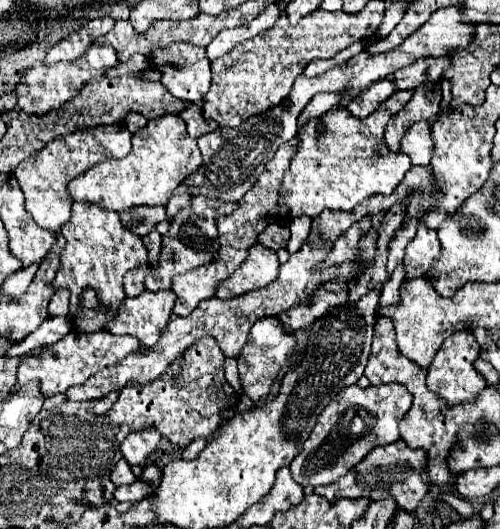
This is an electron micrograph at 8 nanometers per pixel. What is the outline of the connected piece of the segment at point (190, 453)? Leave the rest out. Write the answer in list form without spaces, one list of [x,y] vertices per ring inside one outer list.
[[[197,437],[193,443],[189,443],[189,445],[183,449],[183,453],[181,453],[183,459],[195,459],[195,457],[199,455],[199,451],[205,447],[205,443],[207,443],[207,441],[205,441],[203,437]]]

